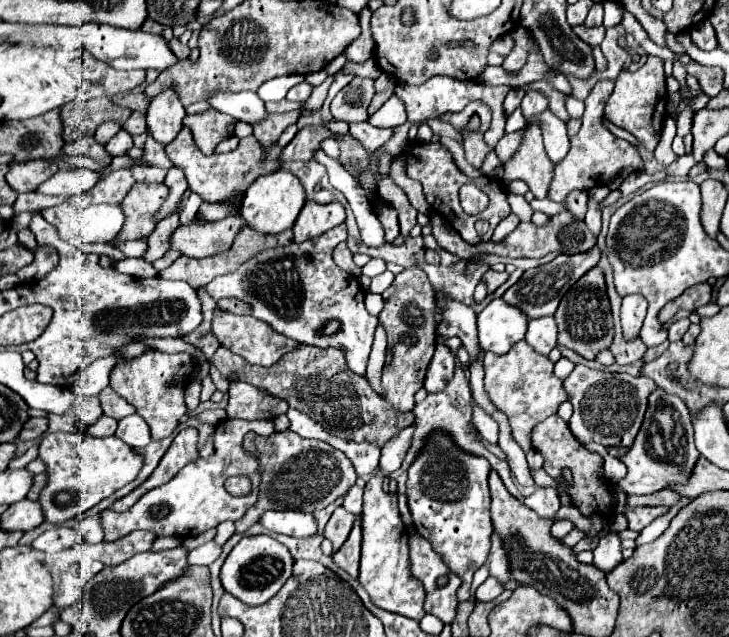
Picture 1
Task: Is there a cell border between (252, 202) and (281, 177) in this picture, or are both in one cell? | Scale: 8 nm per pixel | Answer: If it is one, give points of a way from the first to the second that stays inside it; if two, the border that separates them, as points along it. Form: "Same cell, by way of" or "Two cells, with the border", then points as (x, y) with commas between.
Same cell, by way of (271, 197)

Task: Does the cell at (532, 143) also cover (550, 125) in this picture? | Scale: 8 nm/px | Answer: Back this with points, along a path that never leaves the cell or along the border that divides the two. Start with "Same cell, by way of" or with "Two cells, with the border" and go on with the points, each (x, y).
Two cells, with the border (526, 124), (538, 124), (538, 126), (541, 128), (544, 148), (546, 149), (549, 159), (551, 159), (551, 161), (554, 164)

